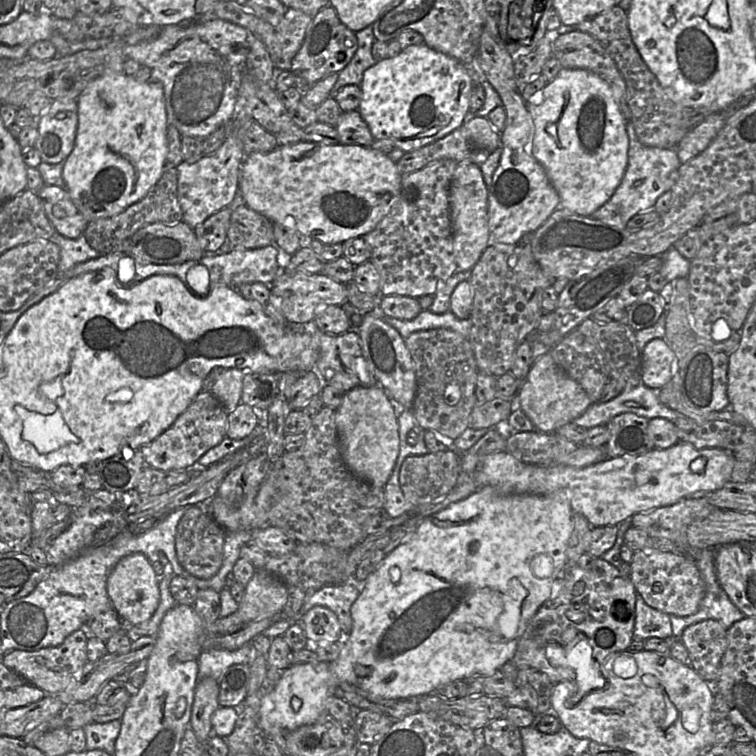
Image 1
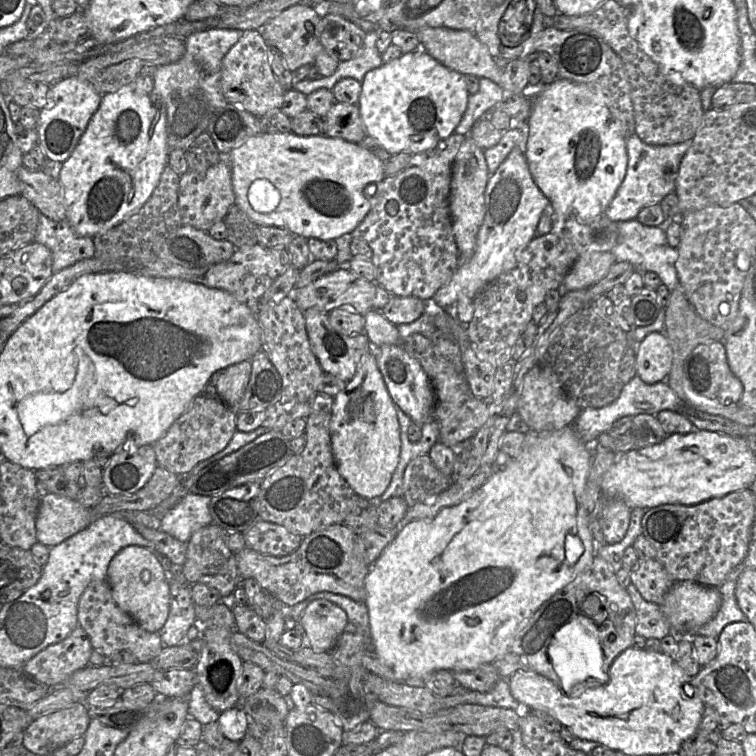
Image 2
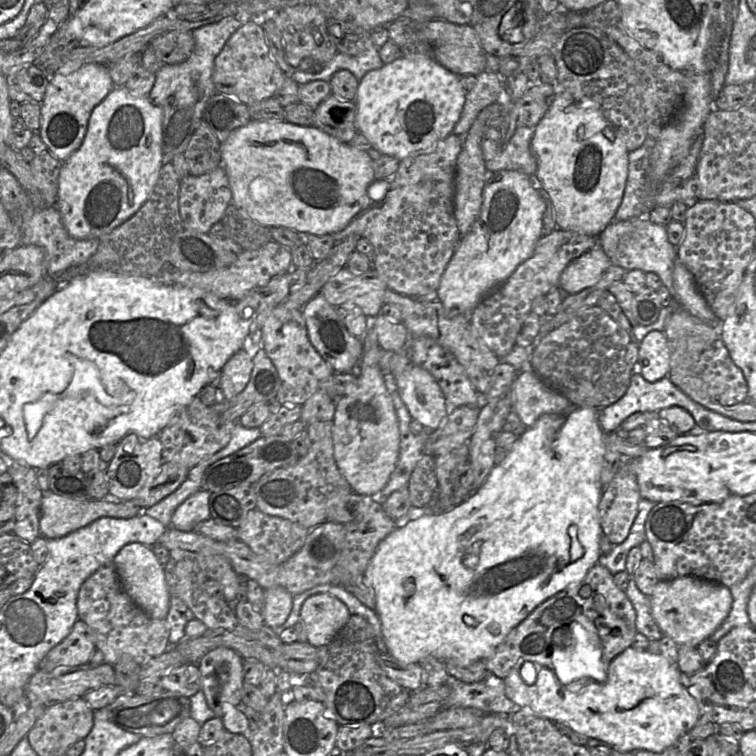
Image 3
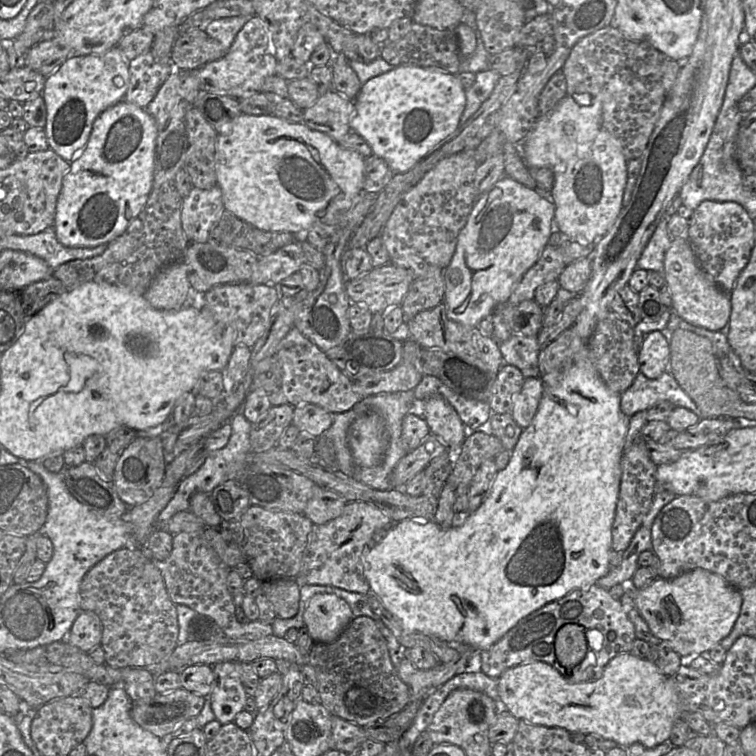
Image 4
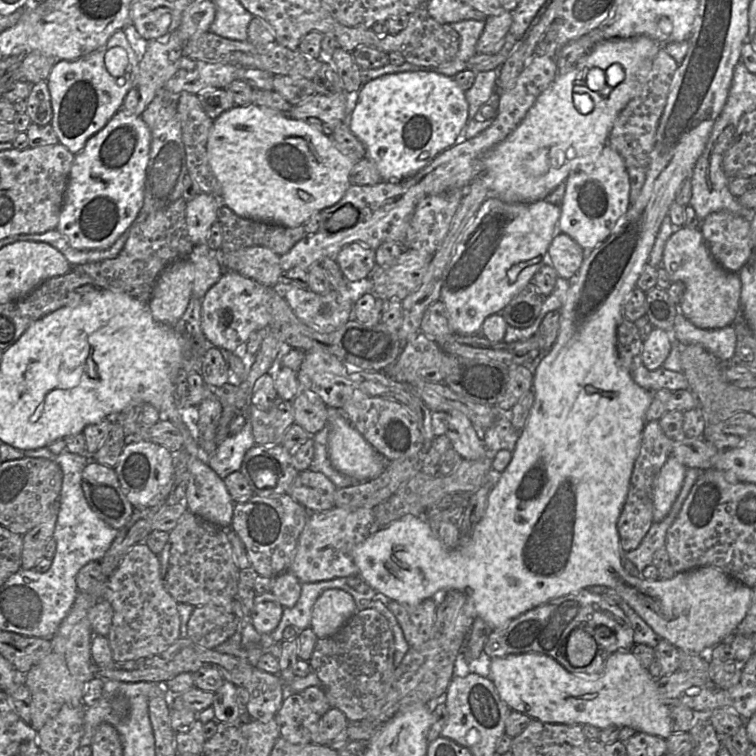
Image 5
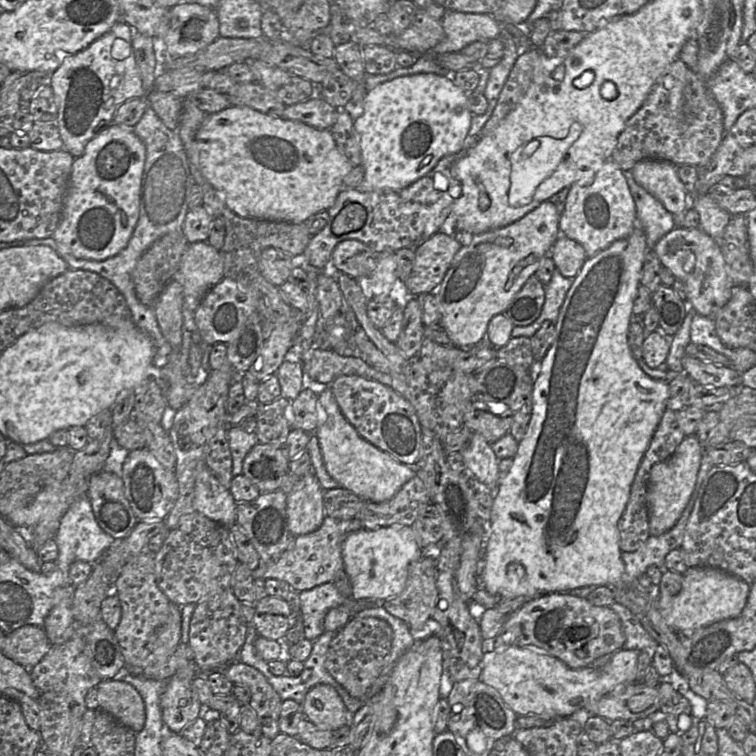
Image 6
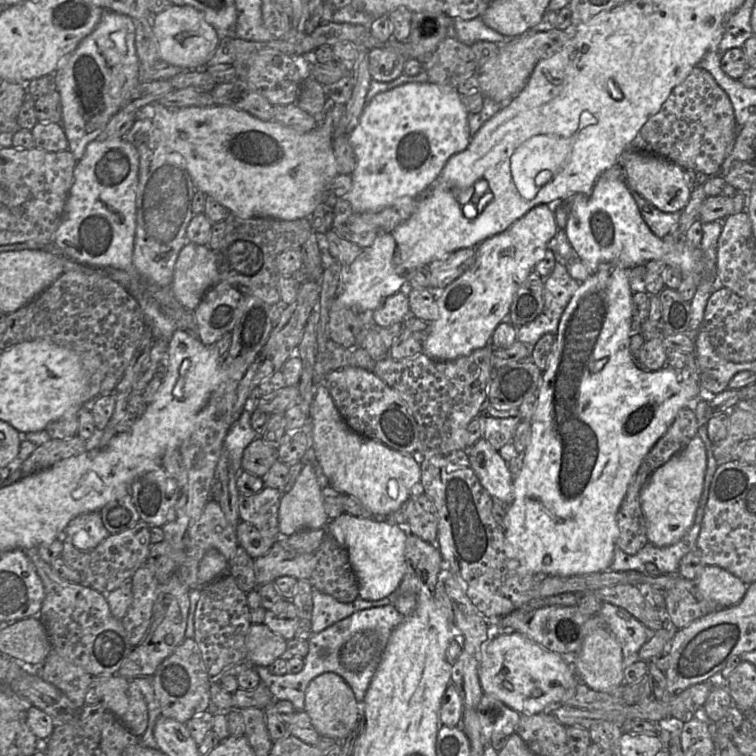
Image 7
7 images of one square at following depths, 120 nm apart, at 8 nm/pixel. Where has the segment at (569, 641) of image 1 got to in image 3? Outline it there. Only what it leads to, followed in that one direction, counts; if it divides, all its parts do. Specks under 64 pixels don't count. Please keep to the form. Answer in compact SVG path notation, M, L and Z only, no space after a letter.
M571 622L567 628L572 634L572 644L568 647L553 645L551 657L559 682L566 686L584 676L604 682L607 673L599 642L593 640L578 622Z

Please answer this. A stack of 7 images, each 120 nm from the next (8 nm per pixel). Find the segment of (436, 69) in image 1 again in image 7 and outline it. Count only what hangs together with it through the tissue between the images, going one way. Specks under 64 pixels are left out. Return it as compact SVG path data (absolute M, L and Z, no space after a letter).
M409 82L377 94L369 101L357 126L349 136L356 157L352 188L346 199L355 213L377 212L395 200L409 196L421 197L438 178L447 160L464 151L471 140L468 111L453 87L431 82Z

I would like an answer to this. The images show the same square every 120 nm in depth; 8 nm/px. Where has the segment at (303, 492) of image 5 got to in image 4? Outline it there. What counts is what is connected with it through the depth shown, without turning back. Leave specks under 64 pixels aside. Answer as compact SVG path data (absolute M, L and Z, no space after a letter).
M315 484L313 496L307 502L304 515L314 525L322 525L340 516L347 502L337 492Z

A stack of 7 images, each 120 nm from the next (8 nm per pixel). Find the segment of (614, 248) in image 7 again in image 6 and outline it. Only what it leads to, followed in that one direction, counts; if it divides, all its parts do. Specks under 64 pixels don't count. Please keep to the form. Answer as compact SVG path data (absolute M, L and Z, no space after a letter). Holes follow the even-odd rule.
M611 158L597 172L591 185L574 184L570 187L559 228L563 235L580 243L589 258L614 241L628 237L635 228L636 221L635 202L624 171ZM675 227L652 249L662 266L667 267L687 289L687 301L697 314L713 317L730 299L734 287L720 246L701 228Z

